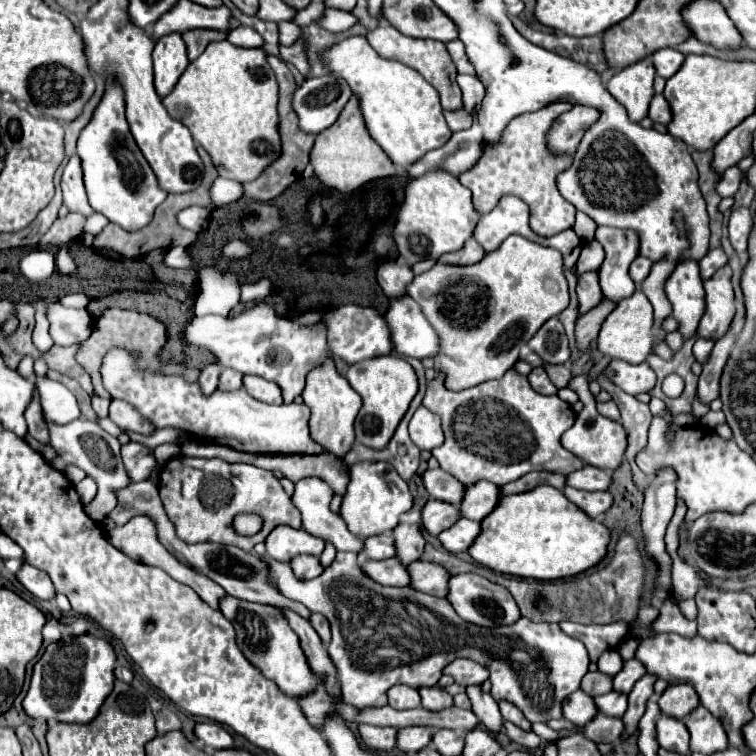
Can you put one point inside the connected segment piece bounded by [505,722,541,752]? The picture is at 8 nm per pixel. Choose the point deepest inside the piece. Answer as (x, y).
(530, 741)

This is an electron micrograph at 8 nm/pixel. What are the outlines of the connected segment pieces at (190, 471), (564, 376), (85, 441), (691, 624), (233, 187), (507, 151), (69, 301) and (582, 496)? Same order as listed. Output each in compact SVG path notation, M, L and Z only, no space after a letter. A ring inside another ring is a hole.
M177 456L169 460L159 474L159 494L169 520L175 524L177 536L189 544L217 542L251 552L253 546L265 542L267 534L279 524L301 528L301 514L291 506L291 498L285 494L273 472L251 464L229 464L221 458ZM237 514L261 516L263 528L253 536L237 534L233 528L233 518Z
M543 364L545 372L549 374L549 380L557 386L557 388L565 388L567 382L571 380L571 372L565 364Z
M73 420L65 426L57 426L57 424L49 424L49 432L51 432L51 444L57 450L57 458L51 462L53 468L57 470L65 470L65 466L75 464L77 468L85 470L85 474L89 478L93 478L99 486L99 492L95 496L95 500L85 506L85 512L89 514L89 518L93 518L95 522L103 522L105 514L109 514L115 506L117 506L117 490L123 490L125 486L129 486L129 476L125 474L123 462L121 462L121 454L119 454L119 440L113 438L111 434L107 434L99 424L89 422L89 420Z
M675 598L665 600L659 610L661 610L661 614L655 620L655 624L653 624L653 630L657 634L675 632L675 634L683 634L683 638L693 638L693 634L697 634L697 622L695 620L687 620L679 612Z
M215 178L213 186L211 186L211 202L213 206L227 206L235 200L241 198L241 184L235 180L227 180L227 178Z
M555 102L543 110L513 118L497 140L497 146L481 152L481 158L465 170L465 174L457 176L459 182L471 190L474 206L480 215L491 212L503 194L513 194L531 208L531 230L535 234L549 238L565 228L573 228L577 210L571 202L559 196L556 185L557 174L565 170L569 162L567 158L549 156L545 148L545 132L551 128L553 120L571 106L571 102Z
M69 294L69 296L63 296L61 300L59 300L61 304L65 304L65 306L71 306L71 308L87 308L89 306L89 302L91 302L91 298L87 296L87 294Z
M565 488L563 490L563 494L577 506L577 508L581 508L589 518L597 518L599 514L603 514L609 506L611 506L611 502L613 502L613 498L611 498L611 494L605 490L605 492L583 492L583 490L575 490L575 488Z

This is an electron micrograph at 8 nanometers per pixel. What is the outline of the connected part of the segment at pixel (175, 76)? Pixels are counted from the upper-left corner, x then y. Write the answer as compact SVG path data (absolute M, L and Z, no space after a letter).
M171 32L159 38L153 50L153 70L155 70L155 90L161 98L173 90L187 64L189 58L185 42L179 32Z

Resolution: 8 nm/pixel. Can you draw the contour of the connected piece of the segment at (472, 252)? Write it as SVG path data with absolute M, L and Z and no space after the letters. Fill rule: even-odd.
M469 238L469 242L465 242L465 246L461 250L443 254L439 258L439 262L443 262L443 264L463 264L465 266L465 264L479 262L483 256L485 256L485 250L473 238Z

